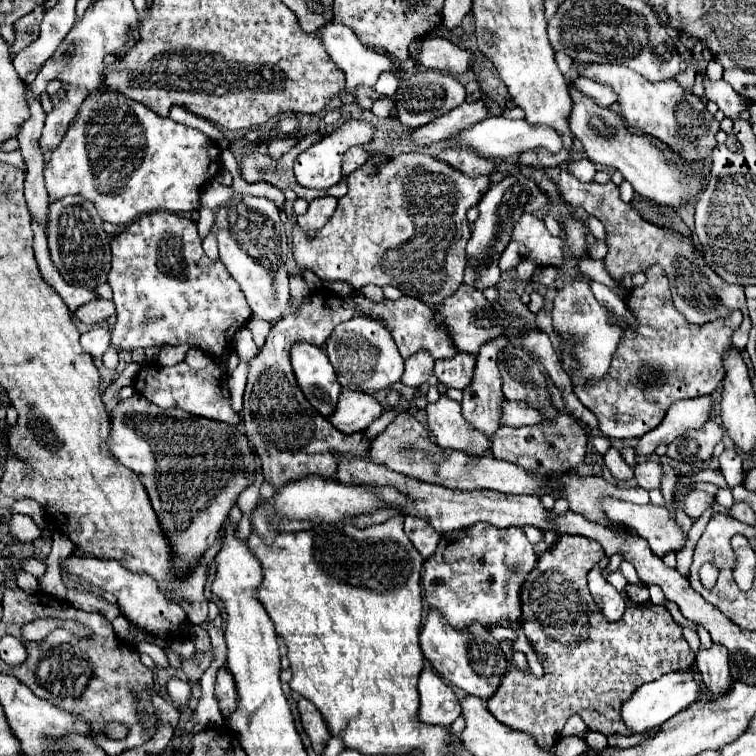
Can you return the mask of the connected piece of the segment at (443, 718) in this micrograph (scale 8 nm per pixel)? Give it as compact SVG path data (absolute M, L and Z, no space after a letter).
M426 669L420 675L418 681L418 693L420 693L420 711L418 719L422 723L448 727L460 717L460 703L454 691L440 681L440 677Z

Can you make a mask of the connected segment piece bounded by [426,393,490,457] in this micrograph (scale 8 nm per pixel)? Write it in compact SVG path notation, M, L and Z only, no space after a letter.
M442 393L436 403L426 405L426 419L430 435L440 447L468 451L470 455L478 457L490 451L490 441L486 439L486 435L472 429L464 421L460 413L460 403L450 399L448 395Z

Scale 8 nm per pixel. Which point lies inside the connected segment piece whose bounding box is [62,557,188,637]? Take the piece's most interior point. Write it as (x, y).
(139, 599)

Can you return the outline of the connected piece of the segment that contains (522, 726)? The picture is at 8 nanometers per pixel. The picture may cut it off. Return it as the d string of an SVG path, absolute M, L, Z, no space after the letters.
M560 535L556 545L538 559L538 565L522 585L520 597L524 613L522 629L530 643L534 643L538 651L546 655L544 677L536 679L534 675L524 675L524 671L510 665L496 695L486 701L490 713L500 723L532 735L536 743L544 749L552 749L556 745L556 739L560 737L562 727L572 713L578 713L588 725L588 729L600 731L604 735L628 735L628 729L620 719L622 701L626 701L632 695L632 691L642 683L654 681L666 673L676 671L678 667L690 667L694 663L694 651L682 637L680 625L672 619L666 607L652 605L644 609L638 605L630 605L618 623L608 623L604 619L604 615L592 601L587 587L587 575L603 554L599 546L596 541L586 539L582 535Z

